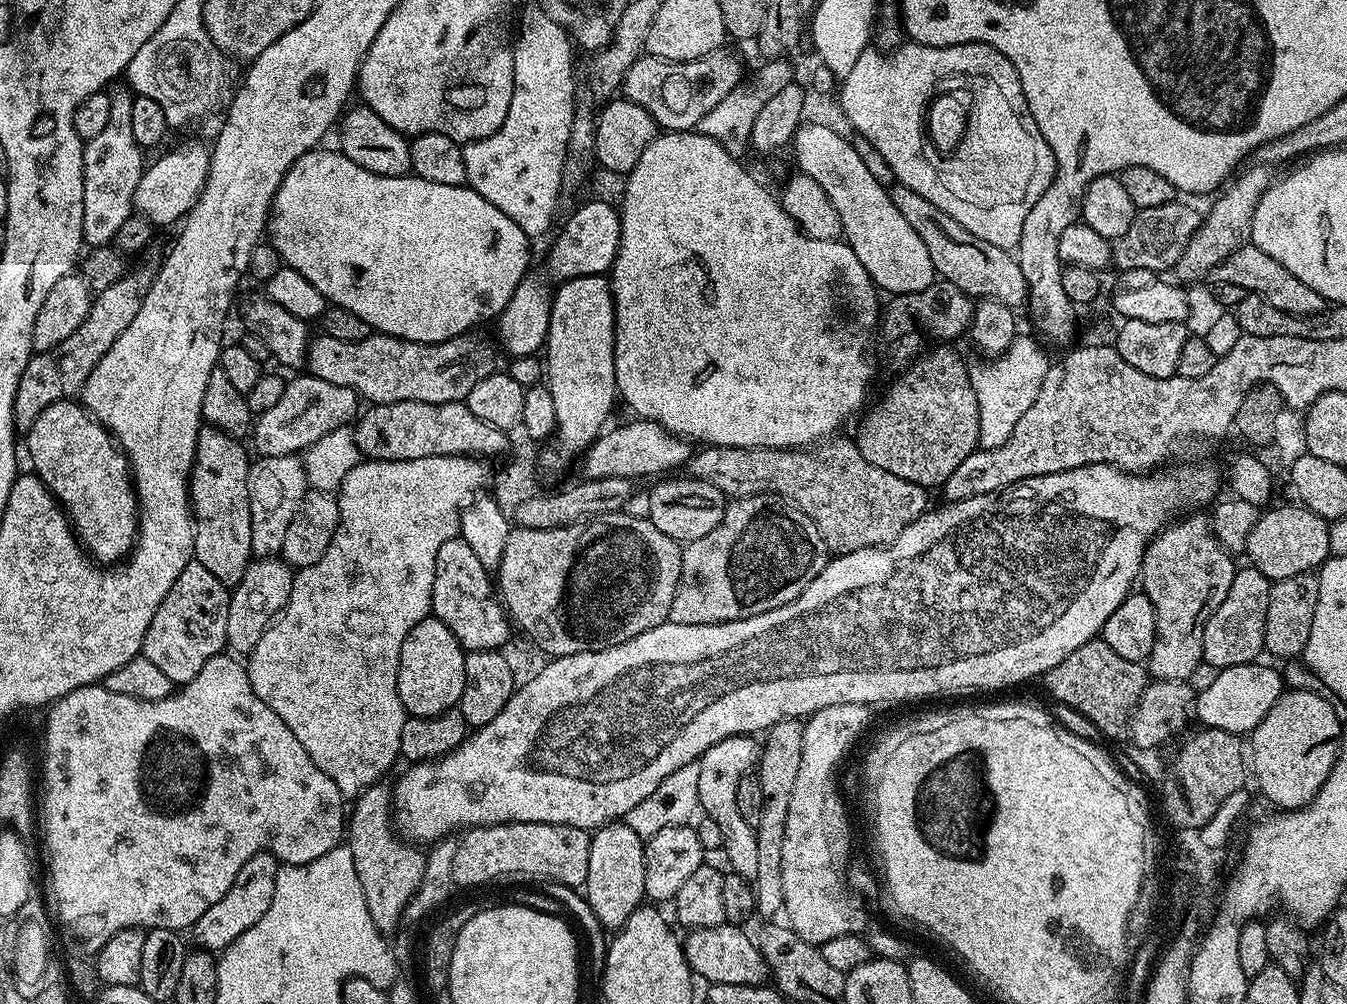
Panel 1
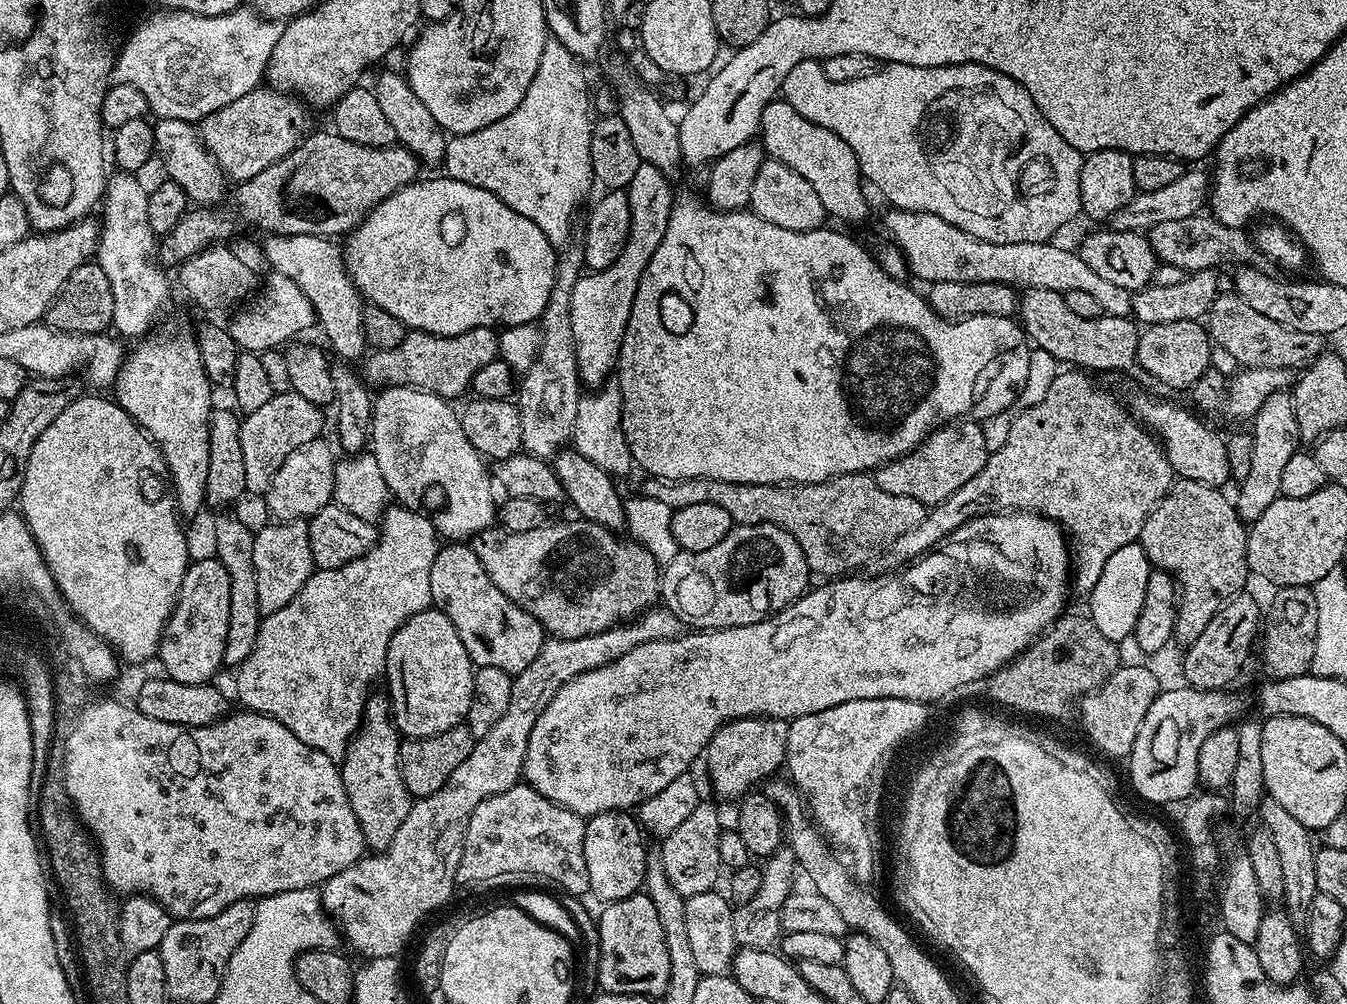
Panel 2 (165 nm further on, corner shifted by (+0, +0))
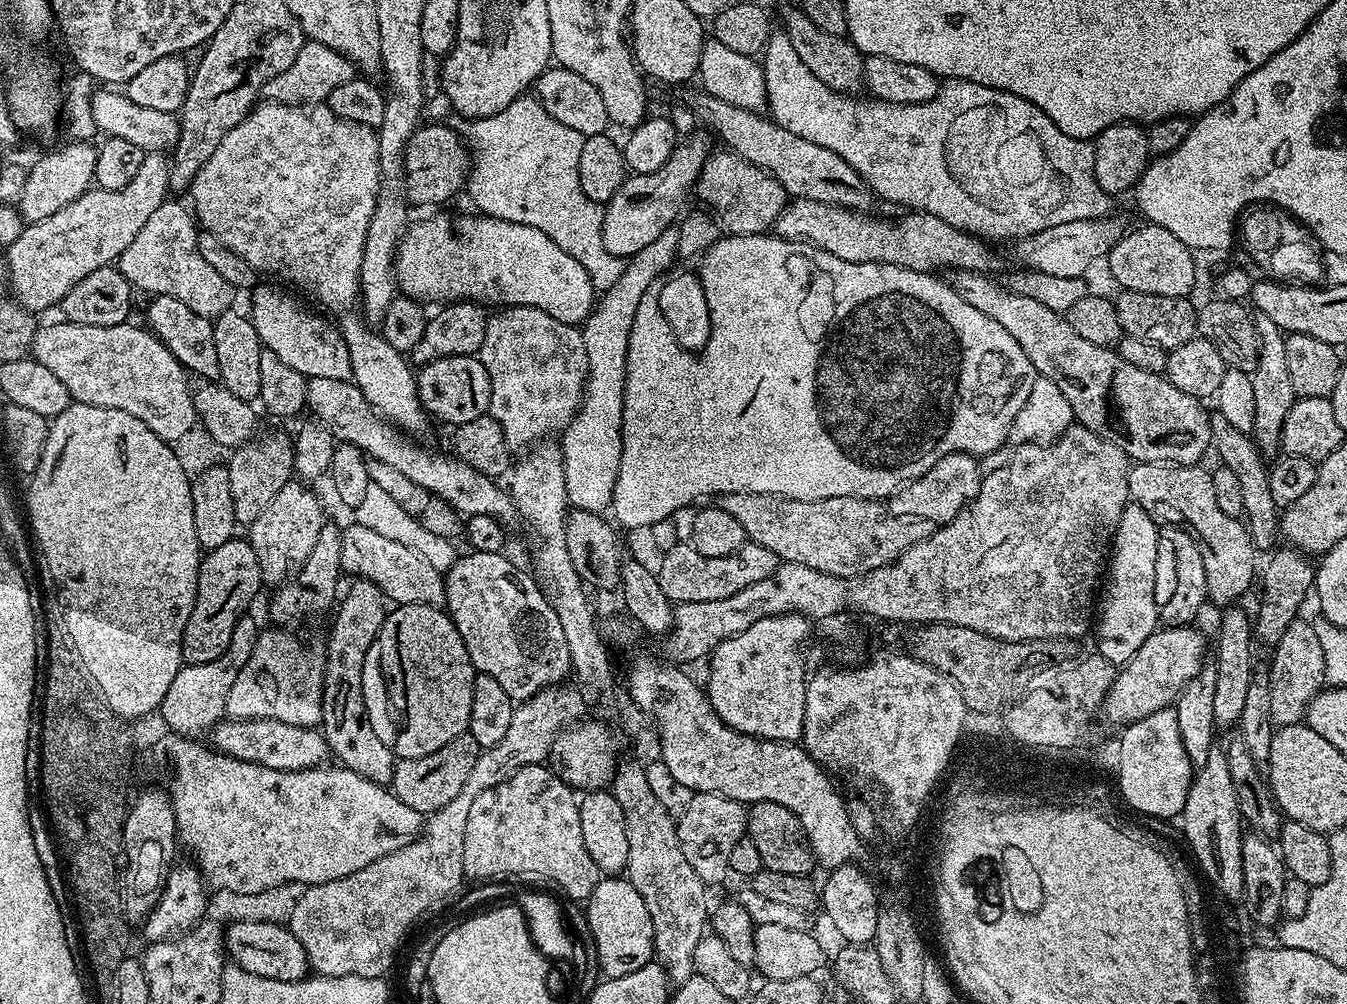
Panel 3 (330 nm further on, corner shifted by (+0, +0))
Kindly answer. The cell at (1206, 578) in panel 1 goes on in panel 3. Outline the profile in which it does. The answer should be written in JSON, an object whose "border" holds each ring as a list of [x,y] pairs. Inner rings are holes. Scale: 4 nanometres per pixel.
{"border":[[[1137,463],[1128,473],[1128,494],[1150,514],[1150,518],[1168,526],[1183,526],[1191,532],[1202,554],[1206,570],[1208,599],[1214,605],[1232,606],[1258,576],[1257,548],[1252,534],[1237,517],[1222,514],[1214,499],[1212,473],[1195,464]]]}

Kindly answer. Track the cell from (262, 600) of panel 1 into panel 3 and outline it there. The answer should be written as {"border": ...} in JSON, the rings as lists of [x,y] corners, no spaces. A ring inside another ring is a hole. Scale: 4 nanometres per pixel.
{"border":[[[299,479],[288,480],[270,501],[270,506],[266,506],[266,510],[262,510],[247,529],[246,539],[254,554],[258,554],[260,579],[265,585],[279,586],[294,579],[302,566],[306,566],[306,558],[310,558],[310,550],[314,550],[318,534],[322,534],[322,526],[326,523],[324,508],[308,488],[311,487]]]}

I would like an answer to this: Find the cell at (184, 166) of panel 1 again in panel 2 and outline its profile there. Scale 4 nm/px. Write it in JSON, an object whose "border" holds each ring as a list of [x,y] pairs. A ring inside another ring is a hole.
{"border":[[[271,86],[255,88],[199,121],[200,141],[207,146],[225,177],[233,176],[236,182],[249,180],[300,145],[309,127],[308,112],[303,106],[295,95],[277,92]]]}

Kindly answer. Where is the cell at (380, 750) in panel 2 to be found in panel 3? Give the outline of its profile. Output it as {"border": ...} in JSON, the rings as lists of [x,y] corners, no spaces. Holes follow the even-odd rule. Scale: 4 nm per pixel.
{"border":[[[356,578],[351,583],[348,593],[339,597],[336,617],[328,632],[328,648],[324,658],[324,699],[320,702],[324,711],[322,731],[331,755],[337,756],[343,767],[354,770],[354,774],[362,778],[370,778],[370,782],[388,786],[392,782],[397,757],[376,733],[368,717],[368,704],[364,701],[364,663],[384,625],[386,597],[384,591],[370,580]]]}

